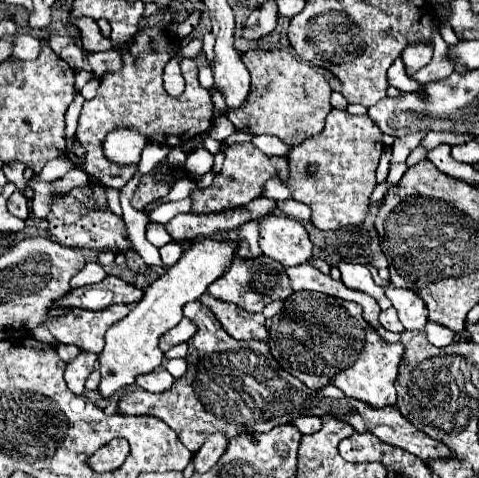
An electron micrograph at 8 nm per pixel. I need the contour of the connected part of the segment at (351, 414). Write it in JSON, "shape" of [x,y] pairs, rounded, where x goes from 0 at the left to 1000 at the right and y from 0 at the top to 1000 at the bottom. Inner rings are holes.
{"shape":[[[399,630],[386,638],[386,663],[395,663],[411,680],[411,697],[390,713],[395,743],[390,743],[390,780],[378,793],[365,793],[357,814],[344,822],[311,822],[311,818],[278,818],[253,831],[248,864],[253,868],[319,868],[344,881],[378,918],[378,927],[411,948],[436,914],[436,906],[461,902],[478,906],[478,914],[503,906],[532,906],[532,902],[562,902],[578,889],[608,885],[616,872],[628,868],[695,868],[712,881],[724,881],[741,893],[741,902],[775,902],[795,923],[837,935],[883,964],[900,960],[946,960],[946,944],[887,910],[883,902],[866,897],[829,851],[779,856],[745,835],[729,835],[704,810],[683,805],[662,822],[645,818],[628,797],[612,785],[595,780],[570,755],[557,718],[549,713],[495,713],[474,701],[474,692],[457,680],[449,659],[415,630]]]}

